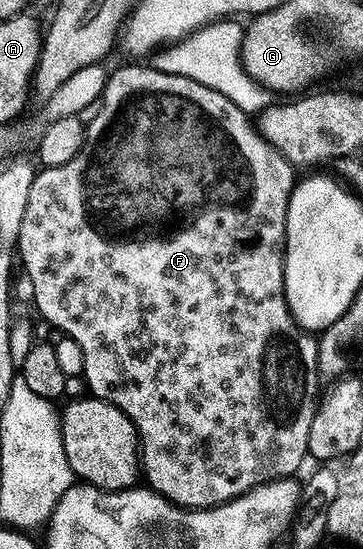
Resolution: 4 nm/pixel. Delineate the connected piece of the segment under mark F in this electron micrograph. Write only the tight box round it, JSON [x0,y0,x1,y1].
[17,63,321,509]

